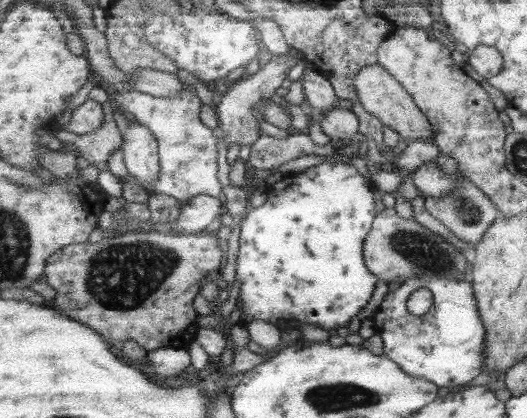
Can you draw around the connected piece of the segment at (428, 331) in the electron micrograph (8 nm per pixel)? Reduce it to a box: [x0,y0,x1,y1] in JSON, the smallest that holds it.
[373,276,486,388]

